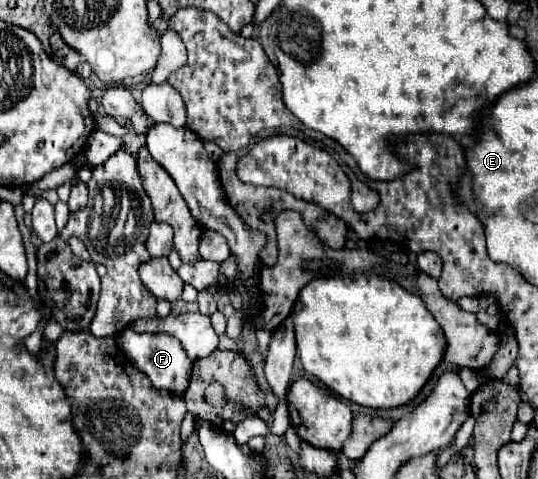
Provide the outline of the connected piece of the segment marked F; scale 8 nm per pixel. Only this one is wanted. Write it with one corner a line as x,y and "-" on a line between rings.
125,328
115,340
123,348
123,352
129,356
129,360
137,368
141,368
145,376
149,376
153,388
167,390
177,396
185,394
185,388
189,386
193,362
189,360
185,348
181,348
179,340
173,340
173,336
167,336
167,334
137,334
131,328

